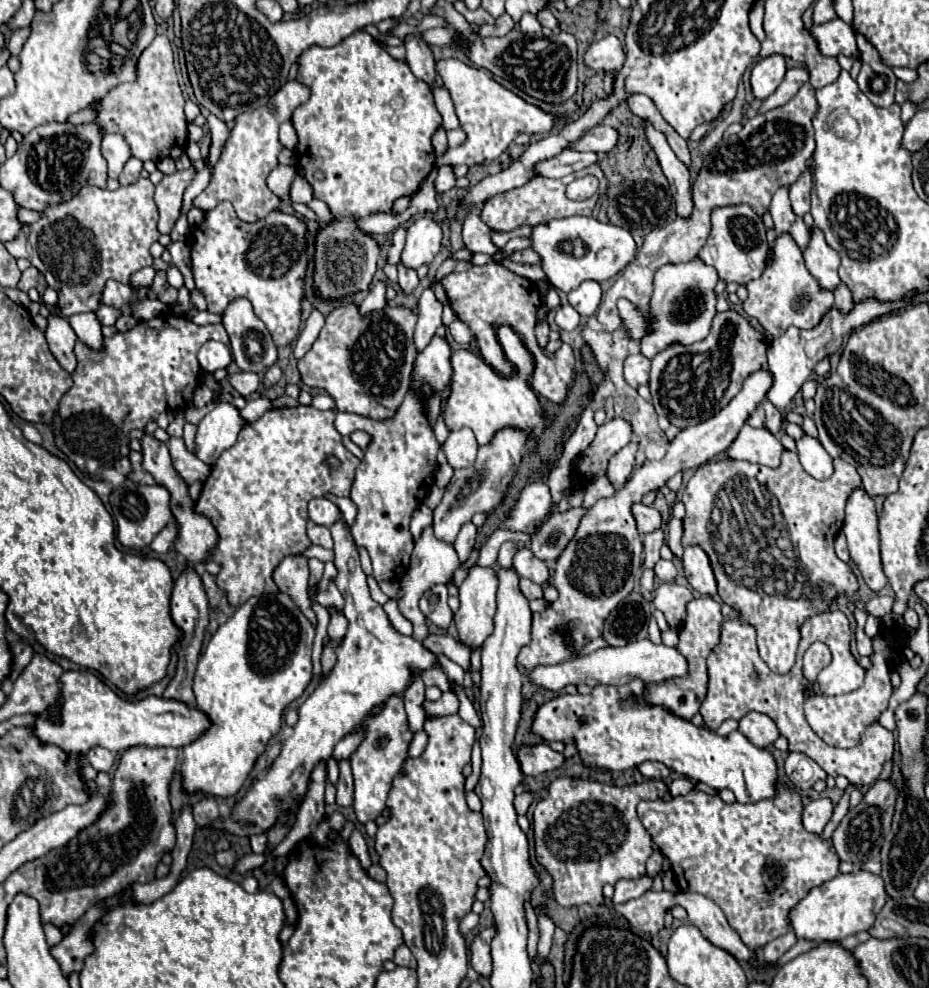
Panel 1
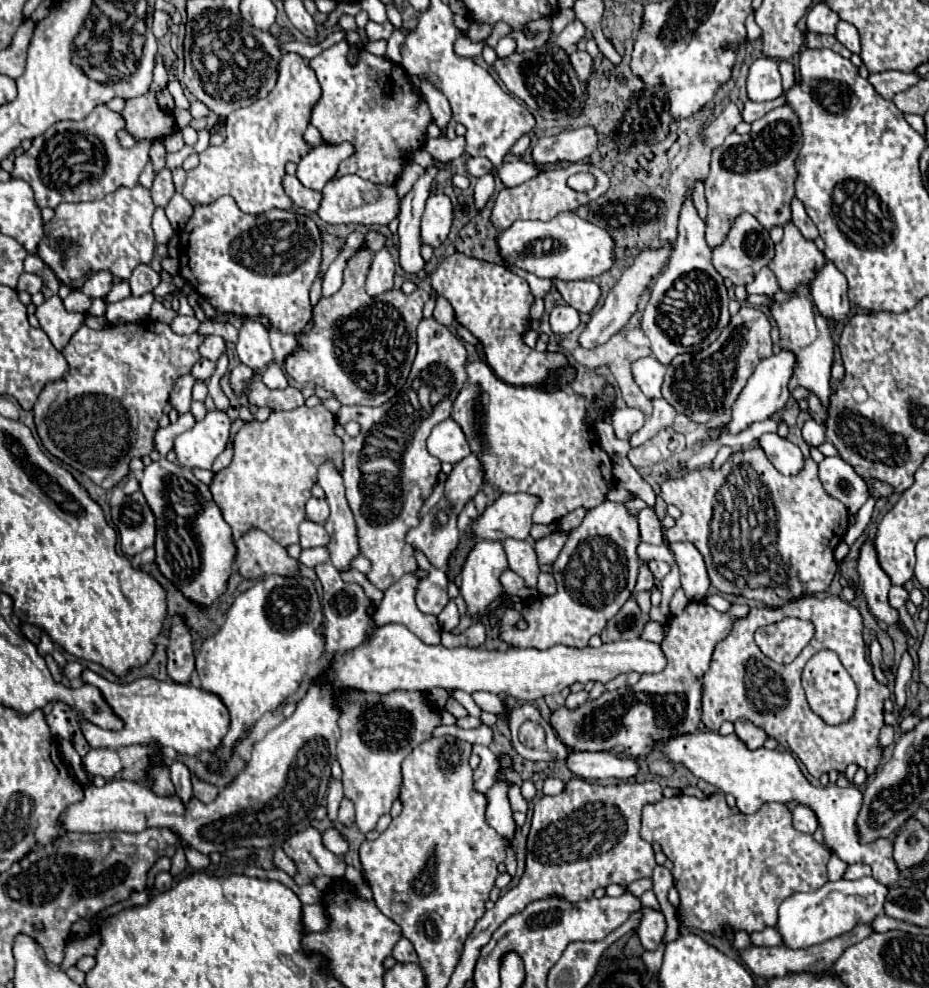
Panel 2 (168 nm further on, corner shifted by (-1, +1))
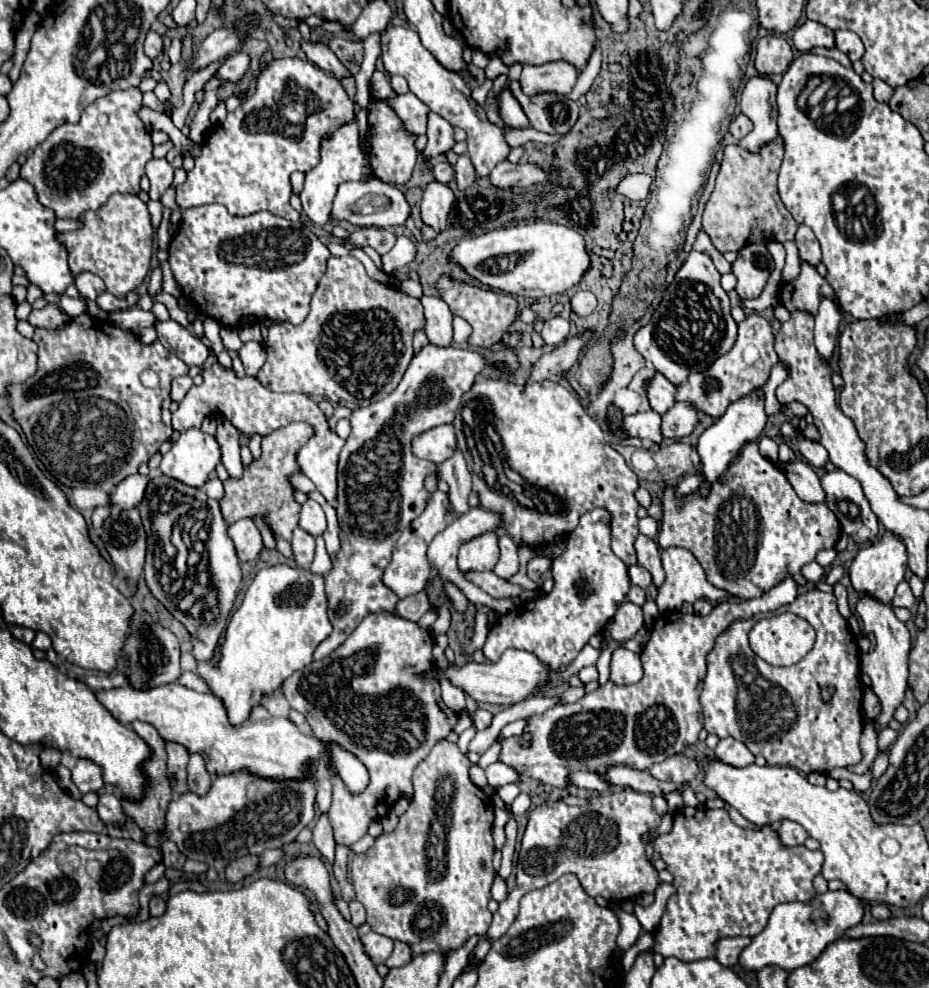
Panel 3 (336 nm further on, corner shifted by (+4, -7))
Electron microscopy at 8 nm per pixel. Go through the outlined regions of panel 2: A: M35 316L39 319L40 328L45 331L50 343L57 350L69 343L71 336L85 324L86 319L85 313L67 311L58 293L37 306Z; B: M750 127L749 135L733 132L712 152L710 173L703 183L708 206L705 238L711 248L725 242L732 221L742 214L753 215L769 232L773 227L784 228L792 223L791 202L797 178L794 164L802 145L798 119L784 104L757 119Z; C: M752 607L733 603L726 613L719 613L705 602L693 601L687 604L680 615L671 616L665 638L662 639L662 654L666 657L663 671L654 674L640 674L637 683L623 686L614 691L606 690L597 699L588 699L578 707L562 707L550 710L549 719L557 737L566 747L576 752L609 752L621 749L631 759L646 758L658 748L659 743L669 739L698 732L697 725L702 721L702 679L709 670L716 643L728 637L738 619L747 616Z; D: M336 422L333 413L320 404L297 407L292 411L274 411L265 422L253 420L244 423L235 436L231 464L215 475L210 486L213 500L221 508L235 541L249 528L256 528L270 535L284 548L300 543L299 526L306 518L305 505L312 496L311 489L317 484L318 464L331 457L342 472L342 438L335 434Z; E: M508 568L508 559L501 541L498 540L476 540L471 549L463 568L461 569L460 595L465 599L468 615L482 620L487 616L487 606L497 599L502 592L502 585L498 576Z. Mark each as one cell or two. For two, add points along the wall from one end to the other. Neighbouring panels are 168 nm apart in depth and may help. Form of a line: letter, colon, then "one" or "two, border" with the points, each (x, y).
A: one
B: one
C: one
D: one
E: one

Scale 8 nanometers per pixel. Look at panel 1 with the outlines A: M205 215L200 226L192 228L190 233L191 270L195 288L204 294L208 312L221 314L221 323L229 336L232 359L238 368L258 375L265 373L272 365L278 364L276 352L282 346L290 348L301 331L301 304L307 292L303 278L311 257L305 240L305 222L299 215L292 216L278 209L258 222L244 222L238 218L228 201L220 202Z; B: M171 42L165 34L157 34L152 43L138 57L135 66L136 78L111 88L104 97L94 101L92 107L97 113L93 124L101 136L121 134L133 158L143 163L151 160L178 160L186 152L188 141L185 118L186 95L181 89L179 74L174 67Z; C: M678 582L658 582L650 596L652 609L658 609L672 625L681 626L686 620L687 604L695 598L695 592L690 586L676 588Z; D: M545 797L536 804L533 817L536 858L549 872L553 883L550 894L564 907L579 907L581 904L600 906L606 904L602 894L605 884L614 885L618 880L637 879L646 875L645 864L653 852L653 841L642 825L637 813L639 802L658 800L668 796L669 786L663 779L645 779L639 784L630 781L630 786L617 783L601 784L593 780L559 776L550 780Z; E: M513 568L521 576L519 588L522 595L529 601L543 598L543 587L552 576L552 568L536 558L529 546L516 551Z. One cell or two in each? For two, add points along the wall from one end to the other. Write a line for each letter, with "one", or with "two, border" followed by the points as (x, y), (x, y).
A: two, border (220, 313), (234, 297), (245, 297), (278, 349)
B: one
C: one
D: one
E: two, border (521, 577), (527, 577), (543, 586)

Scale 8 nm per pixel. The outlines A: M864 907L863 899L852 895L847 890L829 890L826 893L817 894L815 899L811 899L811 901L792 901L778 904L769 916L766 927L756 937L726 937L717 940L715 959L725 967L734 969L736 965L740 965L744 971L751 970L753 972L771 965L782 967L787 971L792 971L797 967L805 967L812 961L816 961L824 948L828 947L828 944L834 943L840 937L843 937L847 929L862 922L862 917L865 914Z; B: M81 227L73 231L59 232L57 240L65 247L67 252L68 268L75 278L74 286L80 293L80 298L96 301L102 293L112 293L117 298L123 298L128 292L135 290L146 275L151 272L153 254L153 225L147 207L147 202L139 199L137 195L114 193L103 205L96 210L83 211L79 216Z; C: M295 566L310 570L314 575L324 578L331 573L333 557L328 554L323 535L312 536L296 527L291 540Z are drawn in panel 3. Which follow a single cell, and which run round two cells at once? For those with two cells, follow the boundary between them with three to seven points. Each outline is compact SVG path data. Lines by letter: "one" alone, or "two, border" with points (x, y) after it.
A: two, border (752, 938), (740, 952), (738, 964)
B: two, border (74, 277), (80, 272), (92, 272), (103, 281), (107, 291)
C: two, border (315, 536), (314, 556), (308, 567), (309, 569)

